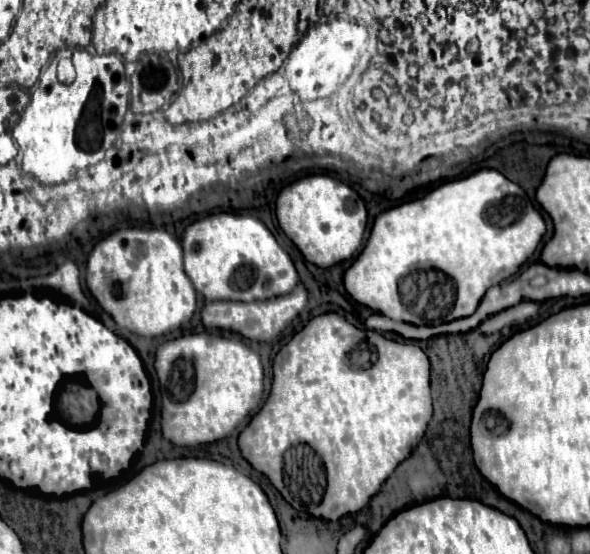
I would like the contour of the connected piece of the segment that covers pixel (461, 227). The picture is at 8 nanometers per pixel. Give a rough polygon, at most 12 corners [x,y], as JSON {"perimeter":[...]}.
{"perimeter":[[483,169],[375,219],[343,283],[393,321],[473,315],[545,219]]}

